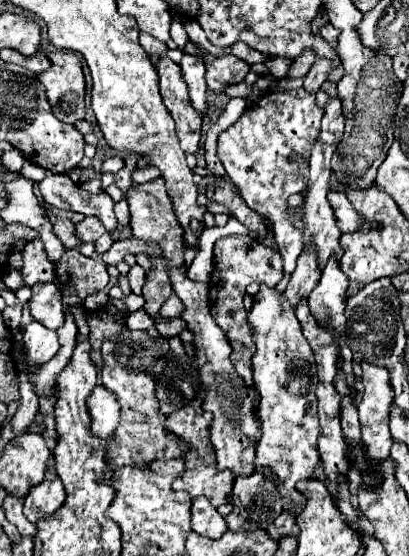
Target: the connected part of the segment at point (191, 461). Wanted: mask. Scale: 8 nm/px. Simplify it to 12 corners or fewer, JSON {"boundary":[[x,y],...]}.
{"boundary":[[196,399],[166,429],[190,443],[182,479],[192,497],[226,503],[234,477],[216,469],[212,413]]}

